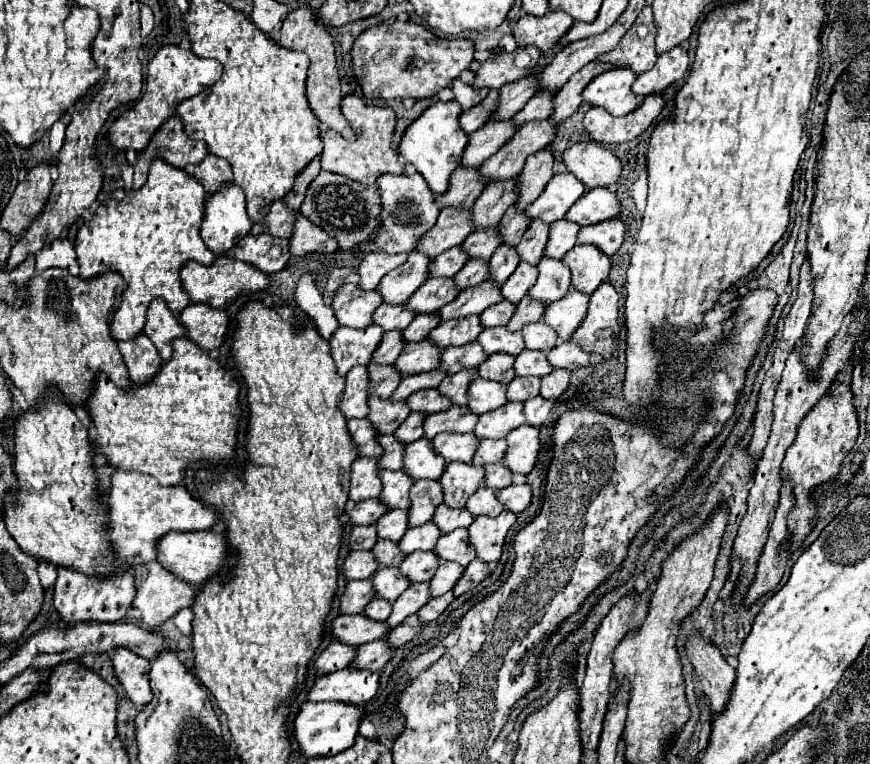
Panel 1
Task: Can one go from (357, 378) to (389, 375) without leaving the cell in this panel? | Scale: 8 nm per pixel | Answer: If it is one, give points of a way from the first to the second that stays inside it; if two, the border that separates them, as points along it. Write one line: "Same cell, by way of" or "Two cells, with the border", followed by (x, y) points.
Two cells, with the border (368, 366), (370, 377), (373, 381), (373, 384), (370, 387), (370, 396)

